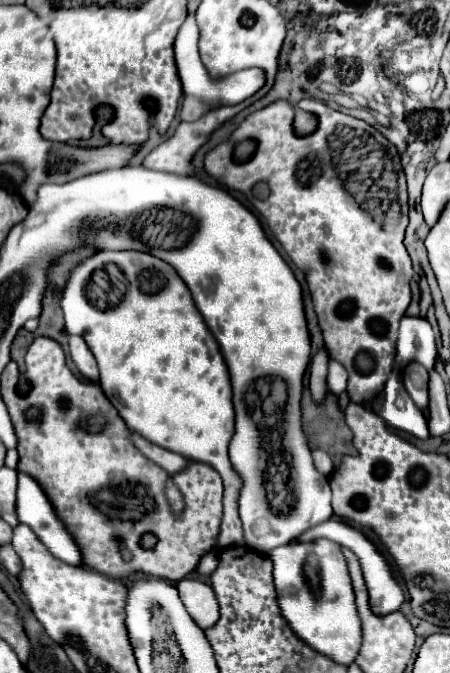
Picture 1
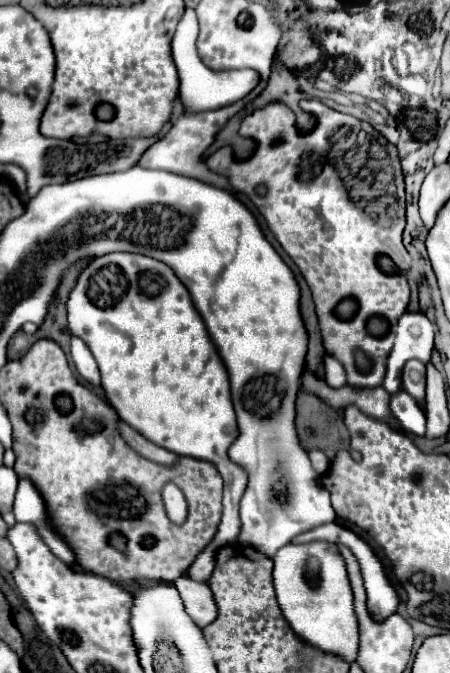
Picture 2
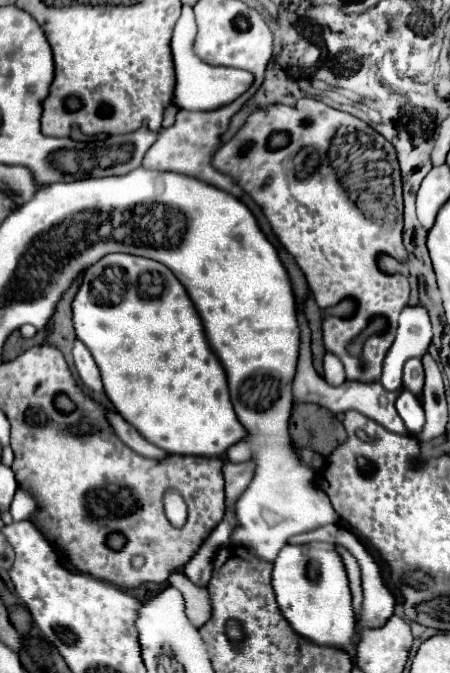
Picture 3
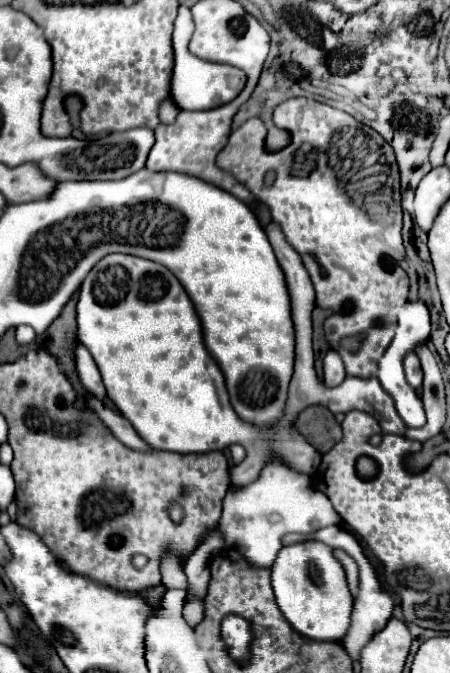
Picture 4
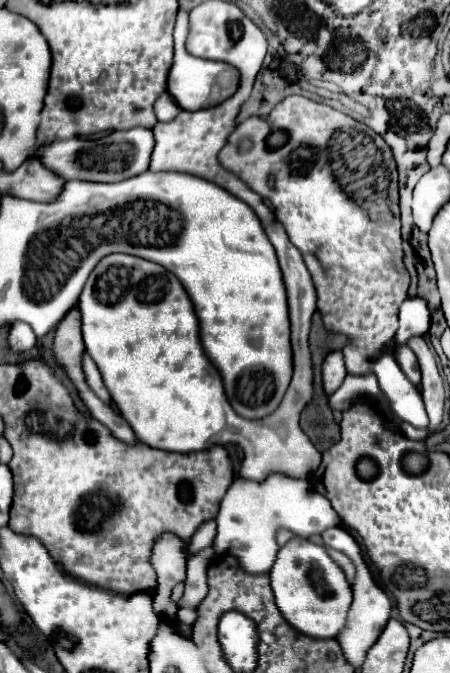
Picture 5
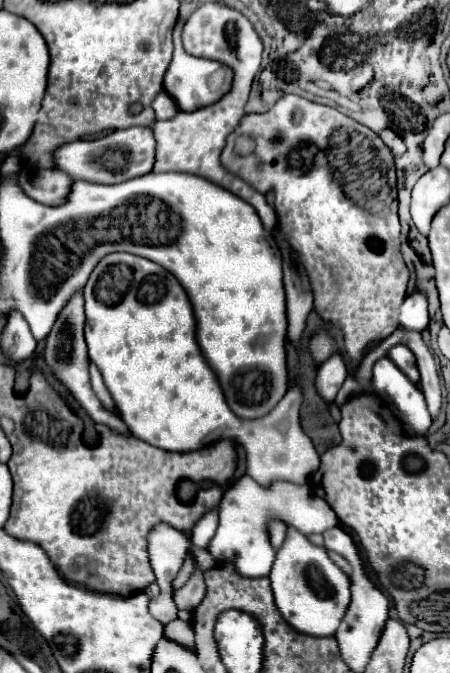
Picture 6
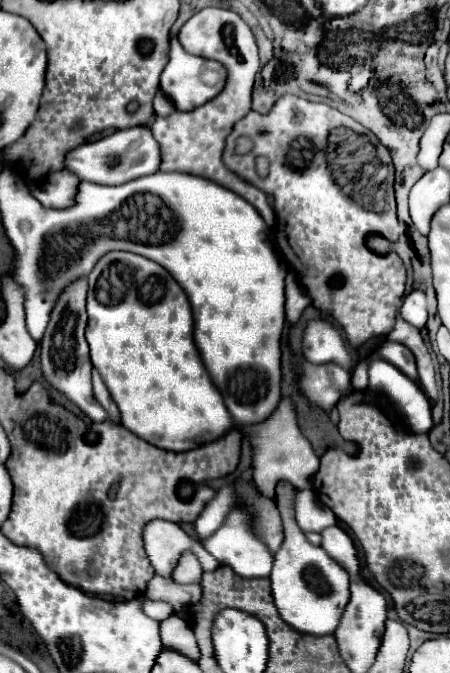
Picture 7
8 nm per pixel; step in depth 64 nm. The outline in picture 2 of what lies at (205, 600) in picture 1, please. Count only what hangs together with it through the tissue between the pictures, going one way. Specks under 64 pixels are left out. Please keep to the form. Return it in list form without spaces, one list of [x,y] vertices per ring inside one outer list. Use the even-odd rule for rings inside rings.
[[[180,576],[174,580],[174,586],[178,588],[178,592],[184,600],[186,612],[194,620],[194,624],[204,628],[216,618],[216,604],[214,604],[208,584],[194,582],[188,576]]]

